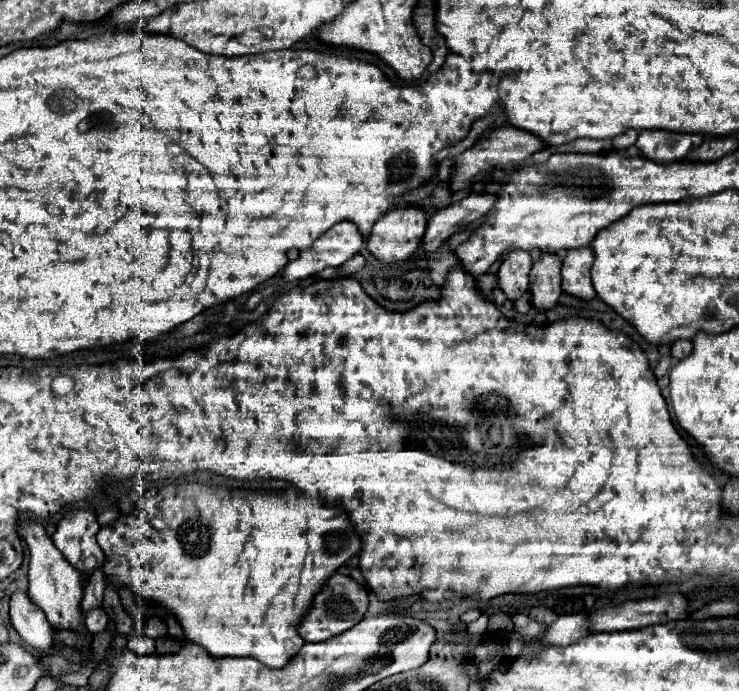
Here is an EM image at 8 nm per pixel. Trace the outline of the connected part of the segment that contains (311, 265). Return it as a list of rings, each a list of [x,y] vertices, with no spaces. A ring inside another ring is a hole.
[[[341,222],[341,224],[337,224],[337,228],[339,228],[337,234],[335,234],[335,226],[333,226],[323,236],[319,236],[311,244],[311,248],[301,250],[299,258],[285,266],[283,280],[287,280],[287,282],[303,280],[325,268],[337,268],[345,260],[353,258],[365,242],[363,236],[349,222]]]

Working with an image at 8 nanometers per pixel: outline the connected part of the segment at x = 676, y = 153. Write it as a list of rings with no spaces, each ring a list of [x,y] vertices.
[[[639,132],[635,146],[641,148],[641,152],[649,156],[649,160],[657,160],[657,164],[671,164],[683,160],[701,142],[703,142],[701,134]]]

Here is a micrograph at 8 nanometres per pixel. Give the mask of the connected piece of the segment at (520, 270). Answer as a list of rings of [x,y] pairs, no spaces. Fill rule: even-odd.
[[[509,252],[499,266],[499,288],[505,292],[507,300],[517,300],[529,290],[529,252]]]

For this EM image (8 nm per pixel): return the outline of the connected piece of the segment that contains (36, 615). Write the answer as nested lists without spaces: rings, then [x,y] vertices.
[[[15,590],[11,594],[11,624],[35,650],[47,650],[53,646],[53,628],[41,608],[29,600],[27,590]]]

